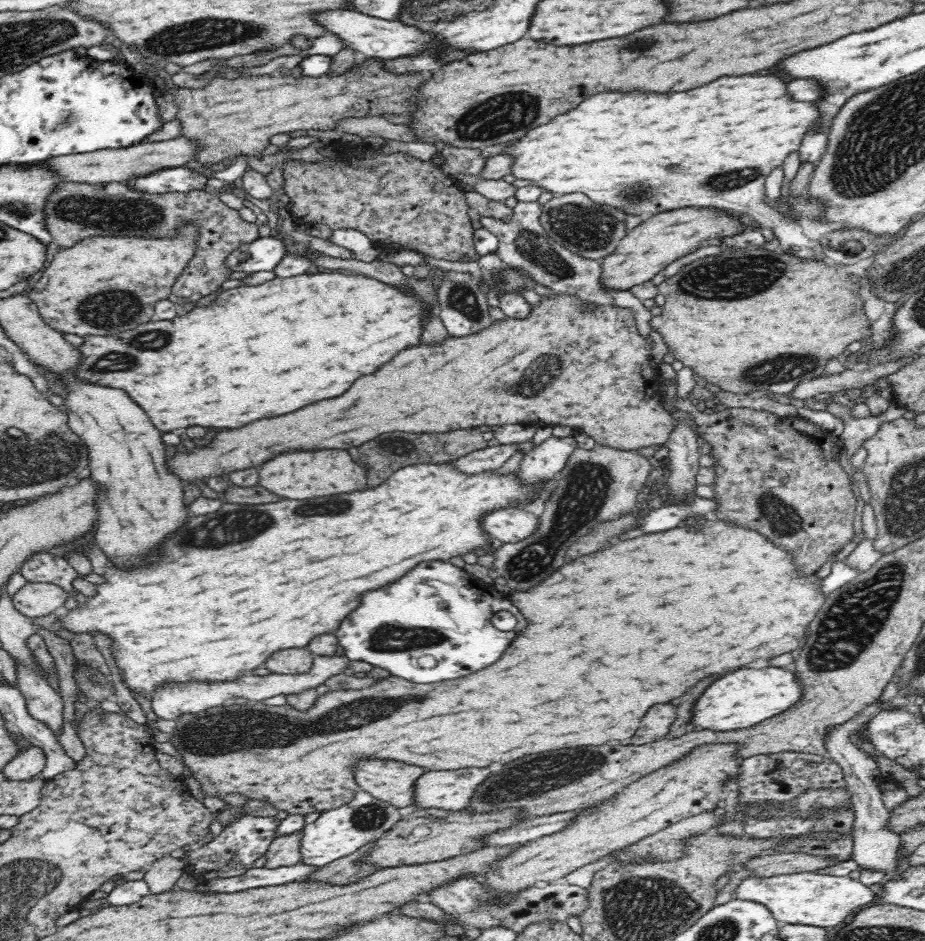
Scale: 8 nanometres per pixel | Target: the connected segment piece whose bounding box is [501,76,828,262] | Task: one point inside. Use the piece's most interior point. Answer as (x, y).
(713, 147)

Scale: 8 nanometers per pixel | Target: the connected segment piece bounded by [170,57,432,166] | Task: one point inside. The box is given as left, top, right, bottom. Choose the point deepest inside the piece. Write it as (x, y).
(228, 117)

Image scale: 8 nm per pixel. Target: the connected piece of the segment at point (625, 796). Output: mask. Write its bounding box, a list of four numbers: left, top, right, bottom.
[481,742,744,906]

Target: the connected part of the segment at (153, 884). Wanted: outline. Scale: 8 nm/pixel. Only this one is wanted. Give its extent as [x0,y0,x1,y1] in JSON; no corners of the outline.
[143,857,187,893]

